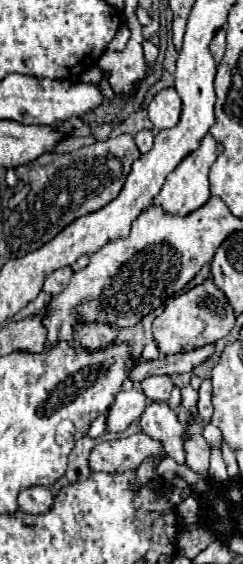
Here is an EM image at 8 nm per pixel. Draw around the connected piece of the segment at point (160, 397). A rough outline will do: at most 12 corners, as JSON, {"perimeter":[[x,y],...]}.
{"perimeter":[[168,376],[146,378],[140,386],[150,402],[166,402],[174,384]]}

